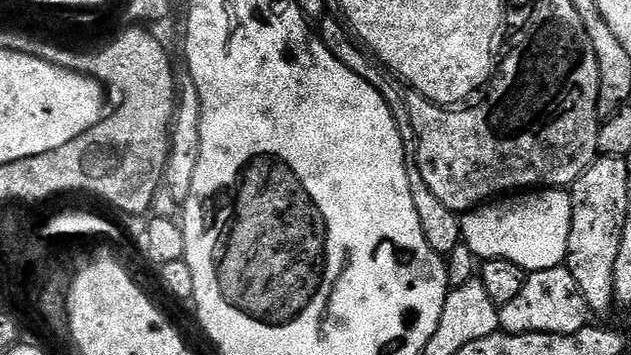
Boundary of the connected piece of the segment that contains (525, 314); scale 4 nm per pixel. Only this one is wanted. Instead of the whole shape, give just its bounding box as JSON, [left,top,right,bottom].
[499,265,590,334]

